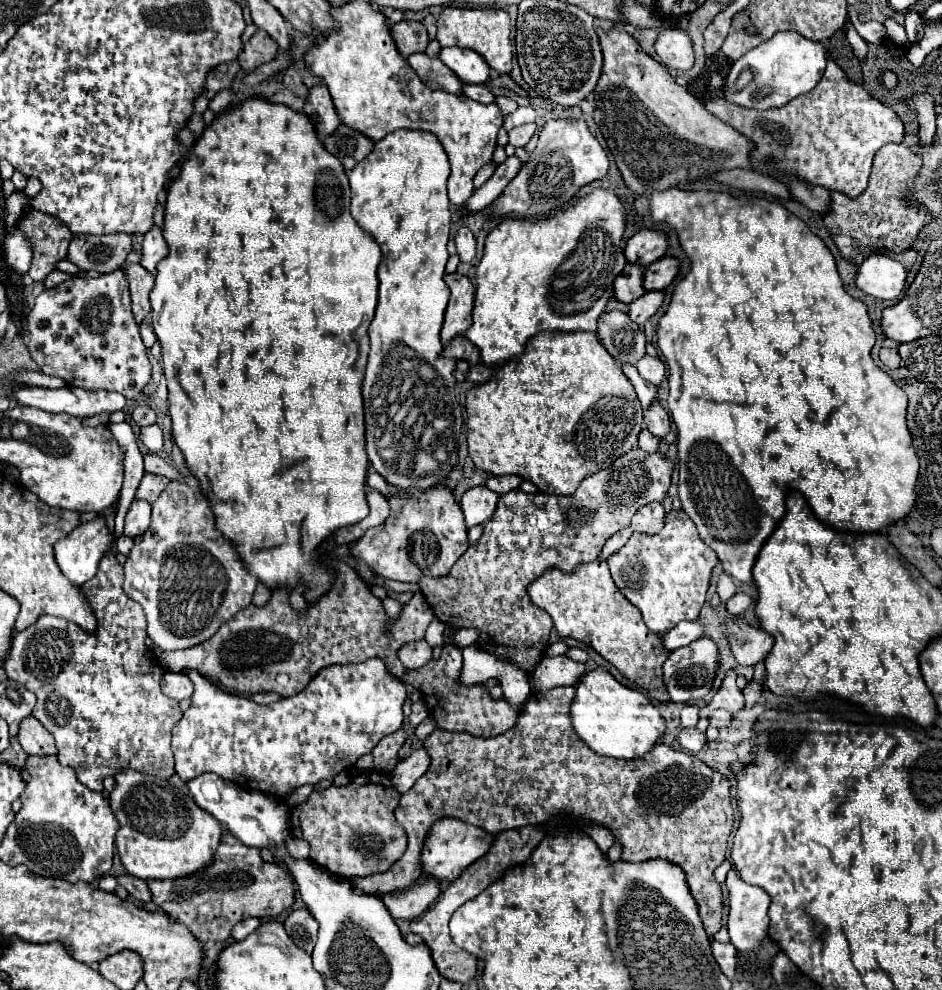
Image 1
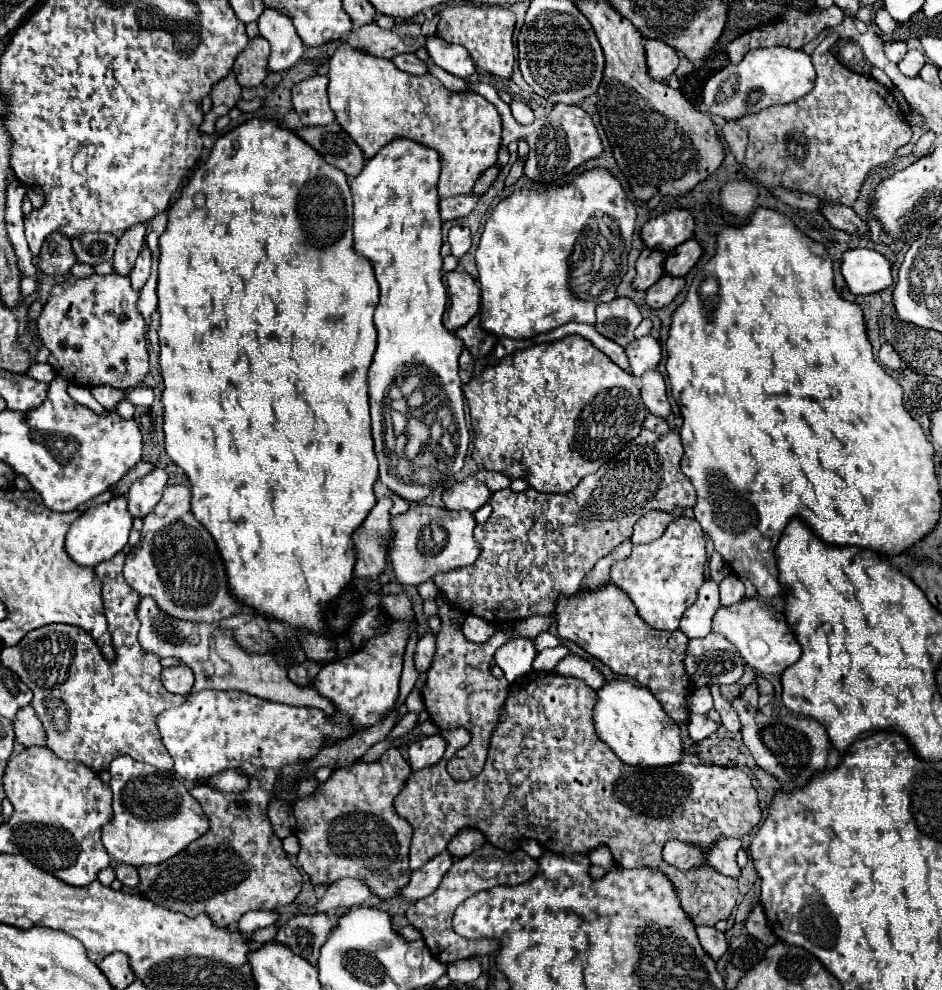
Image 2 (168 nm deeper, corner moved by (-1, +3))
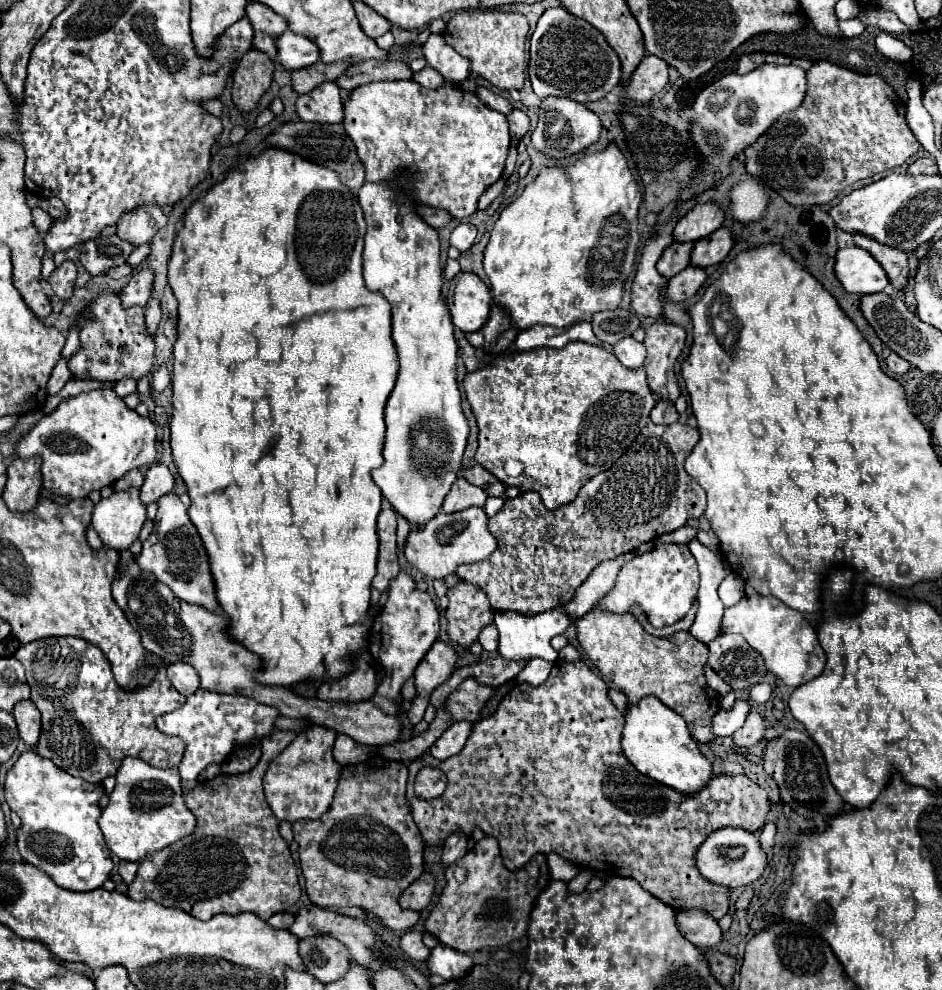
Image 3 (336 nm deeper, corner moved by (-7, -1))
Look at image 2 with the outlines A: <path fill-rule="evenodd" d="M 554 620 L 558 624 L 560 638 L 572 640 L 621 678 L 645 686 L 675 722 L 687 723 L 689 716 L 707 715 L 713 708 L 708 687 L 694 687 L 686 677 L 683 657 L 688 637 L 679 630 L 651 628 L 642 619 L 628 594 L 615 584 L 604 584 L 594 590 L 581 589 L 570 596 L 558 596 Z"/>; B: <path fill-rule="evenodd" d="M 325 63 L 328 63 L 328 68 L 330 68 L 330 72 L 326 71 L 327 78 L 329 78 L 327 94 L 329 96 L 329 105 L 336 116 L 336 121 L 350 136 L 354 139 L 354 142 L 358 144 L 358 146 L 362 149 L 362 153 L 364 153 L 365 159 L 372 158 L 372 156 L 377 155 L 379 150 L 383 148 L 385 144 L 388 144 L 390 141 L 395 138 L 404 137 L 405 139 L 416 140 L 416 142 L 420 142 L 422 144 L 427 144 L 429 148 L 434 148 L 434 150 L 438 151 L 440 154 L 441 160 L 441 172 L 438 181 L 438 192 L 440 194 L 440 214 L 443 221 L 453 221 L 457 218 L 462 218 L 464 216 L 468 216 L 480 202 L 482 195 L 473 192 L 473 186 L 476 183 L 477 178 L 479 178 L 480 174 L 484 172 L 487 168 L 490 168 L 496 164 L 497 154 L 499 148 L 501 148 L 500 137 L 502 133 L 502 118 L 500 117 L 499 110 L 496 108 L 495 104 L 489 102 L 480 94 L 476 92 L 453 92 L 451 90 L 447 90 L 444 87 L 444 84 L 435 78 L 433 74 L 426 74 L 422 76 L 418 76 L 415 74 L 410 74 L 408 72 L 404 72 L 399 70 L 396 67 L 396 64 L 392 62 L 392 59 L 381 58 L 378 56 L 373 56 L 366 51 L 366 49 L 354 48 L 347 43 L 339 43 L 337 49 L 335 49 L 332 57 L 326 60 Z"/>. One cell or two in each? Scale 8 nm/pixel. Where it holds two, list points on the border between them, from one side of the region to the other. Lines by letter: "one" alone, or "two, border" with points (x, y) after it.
A: two, border (694, 687), (684, 701), (689, 715)
B: two, border (472, 191), (456, 195), (441, 198)

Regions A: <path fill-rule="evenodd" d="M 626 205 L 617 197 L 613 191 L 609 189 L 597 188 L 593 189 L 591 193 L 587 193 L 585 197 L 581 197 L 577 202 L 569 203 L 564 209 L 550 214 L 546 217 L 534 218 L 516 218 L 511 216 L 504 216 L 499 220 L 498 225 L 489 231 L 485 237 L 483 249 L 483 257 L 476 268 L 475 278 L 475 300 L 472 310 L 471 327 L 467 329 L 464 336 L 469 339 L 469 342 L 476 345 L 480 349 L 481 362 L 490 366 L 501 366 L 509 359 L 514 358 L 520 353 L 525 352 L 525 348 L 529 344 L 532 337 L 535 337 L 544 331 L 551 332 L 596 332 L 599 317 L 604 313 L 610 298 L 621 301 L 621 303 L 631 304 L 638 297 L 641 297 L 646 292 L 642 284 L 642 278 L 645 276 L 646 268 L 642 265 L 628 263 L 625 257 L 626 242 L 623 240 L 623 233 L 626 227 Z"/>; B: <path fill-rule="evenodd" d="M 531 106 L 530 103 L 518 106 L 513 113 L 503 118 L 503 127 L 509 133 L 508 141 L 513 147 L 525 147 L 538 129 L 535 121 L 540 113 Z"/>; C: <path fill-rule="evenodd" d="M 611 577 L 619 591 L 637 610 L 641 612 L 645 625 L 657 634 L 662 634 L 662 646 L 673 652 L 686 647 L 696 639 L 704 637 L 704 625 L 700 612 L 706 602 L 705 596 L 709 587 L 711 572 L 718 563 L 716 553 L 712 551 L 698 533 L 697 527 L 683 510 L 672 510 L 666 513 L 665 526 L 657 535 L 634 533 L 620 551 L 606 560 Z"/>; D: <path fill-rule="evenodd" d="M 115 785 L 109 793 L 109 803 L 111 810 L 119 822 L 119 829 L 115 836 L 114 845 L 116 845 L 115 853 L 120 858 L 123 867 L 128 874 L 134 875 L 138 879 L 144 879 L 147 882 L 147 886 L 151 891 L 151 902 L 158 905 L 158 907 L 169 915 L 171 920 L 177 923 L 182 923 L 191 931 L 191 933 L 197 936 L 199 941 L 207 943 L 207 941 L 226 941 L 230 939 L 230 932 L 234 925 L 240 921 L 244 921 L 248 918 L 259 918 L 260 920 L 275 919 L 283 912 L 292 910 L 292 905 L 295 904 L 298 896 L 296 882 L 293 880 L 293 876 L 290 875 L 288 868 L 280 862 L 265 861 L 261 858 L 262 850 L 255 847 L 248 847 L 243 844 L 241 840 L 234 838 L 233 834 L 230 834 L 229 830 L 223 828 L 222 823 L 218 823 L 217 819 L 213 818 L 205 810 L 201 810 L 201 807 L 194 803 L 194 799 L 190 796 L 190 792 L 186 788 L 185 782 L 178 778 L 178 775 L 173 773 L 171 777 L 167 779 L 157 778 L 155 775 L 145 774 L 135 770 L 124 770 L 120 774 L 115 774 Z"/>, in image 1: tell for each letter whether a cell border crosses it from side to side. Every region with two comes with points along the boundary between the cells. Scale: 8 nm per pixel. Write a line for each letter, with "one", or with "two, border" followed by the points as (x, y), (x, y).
A: two, border (627, 262), (613, 282), (613, 297)
B: two, border (534, 123), (527, 122), (515, 126), (507, 132)
C: two, border (699, 618), (692, 620), (684, 619), (662, 634)
D: two, border (225, 829), (212, 854), (212, 860), (201, 870), (183, 877), (156, 878), (147, 882)

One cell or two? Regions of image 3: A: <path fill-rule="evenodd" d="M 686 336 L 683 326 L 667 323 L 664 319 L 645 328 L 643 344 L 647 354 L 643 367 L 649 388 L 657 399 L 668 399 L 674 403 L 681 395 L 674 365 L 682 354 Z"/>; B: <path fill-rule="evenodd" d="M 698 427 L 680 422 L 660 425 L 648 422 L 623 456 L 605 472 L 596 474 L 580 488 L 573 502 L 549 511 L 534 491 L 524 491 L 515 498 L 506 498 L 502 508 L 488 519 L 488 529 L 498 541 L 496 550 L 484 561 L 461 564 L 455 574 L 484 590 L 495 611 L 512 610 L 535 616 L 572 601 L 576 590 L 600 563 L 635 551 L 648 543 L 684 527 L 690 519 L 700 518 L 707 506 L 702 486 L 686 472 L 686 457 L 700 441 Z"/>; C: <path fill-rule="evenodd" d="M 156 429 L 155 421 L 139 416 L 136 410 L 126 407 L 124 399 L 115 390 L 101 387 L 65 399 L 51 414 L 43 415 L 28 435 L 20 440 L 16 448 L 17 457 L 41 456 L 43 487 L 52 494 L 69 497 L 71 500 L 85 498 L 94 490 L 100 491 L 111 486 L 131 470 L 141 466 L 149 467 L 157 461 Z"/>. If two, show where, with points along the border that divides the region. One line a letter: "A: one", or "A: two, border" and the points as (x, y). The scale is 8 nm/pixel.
A: one
B: one
C: one

